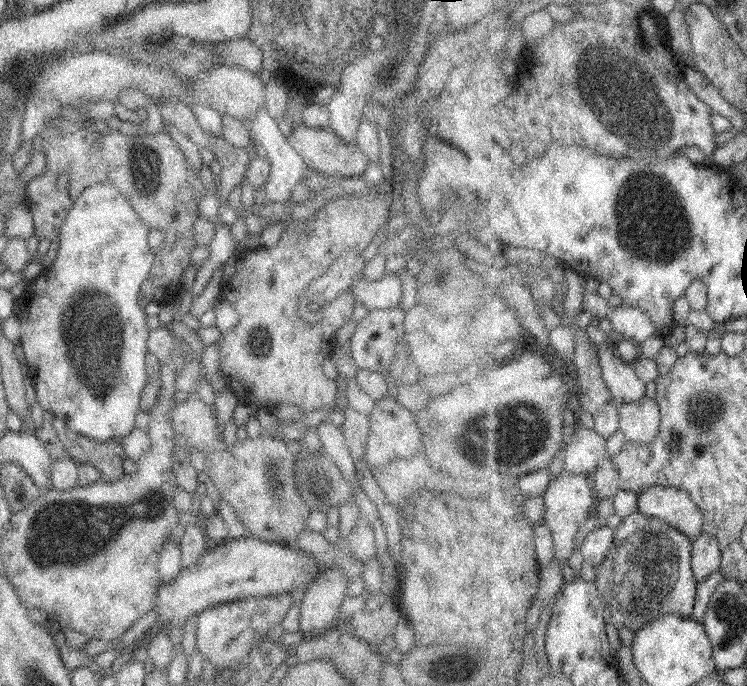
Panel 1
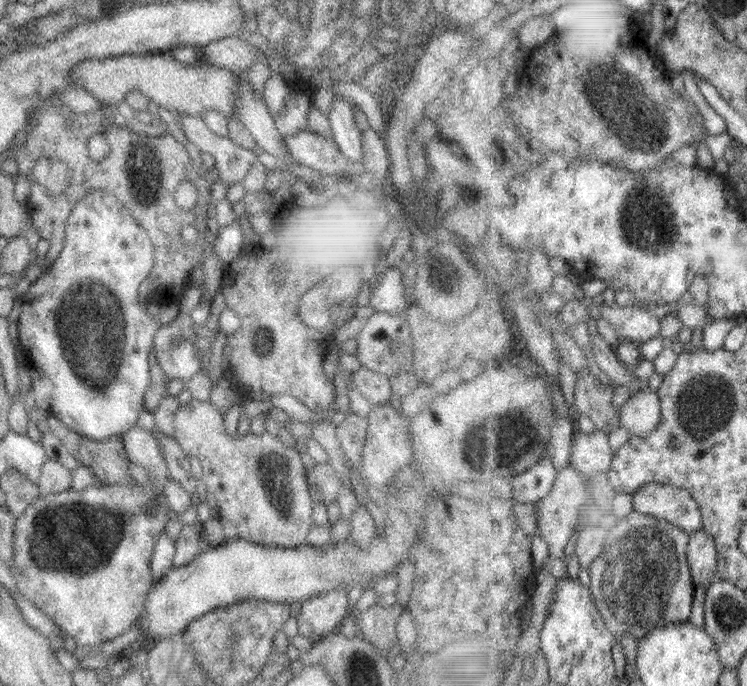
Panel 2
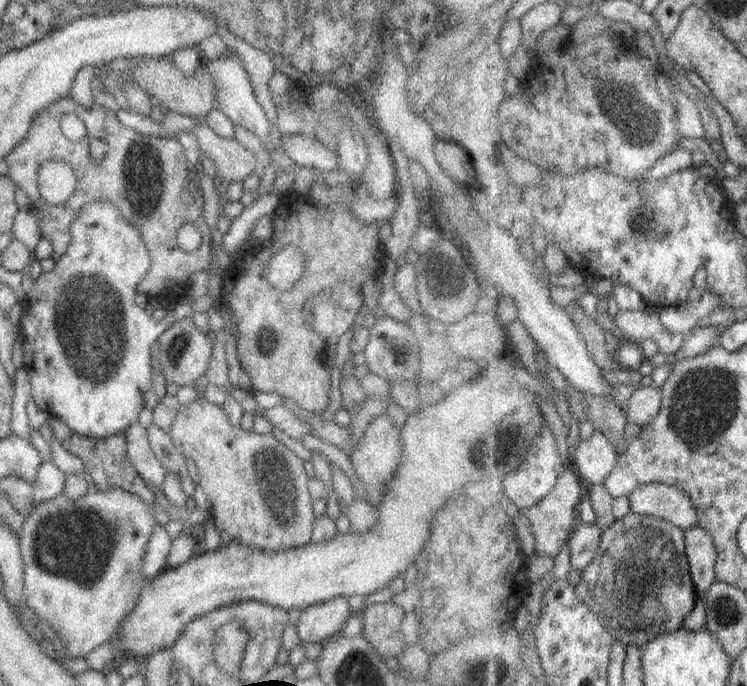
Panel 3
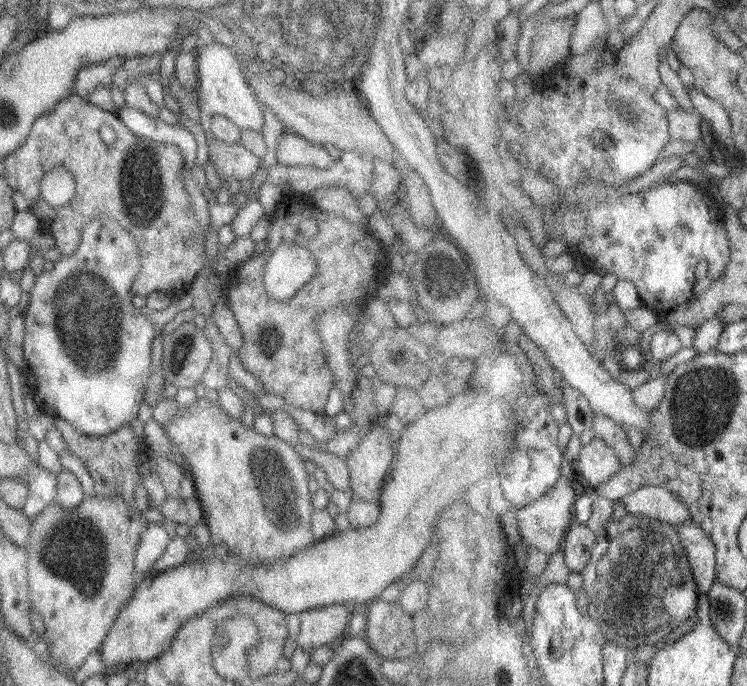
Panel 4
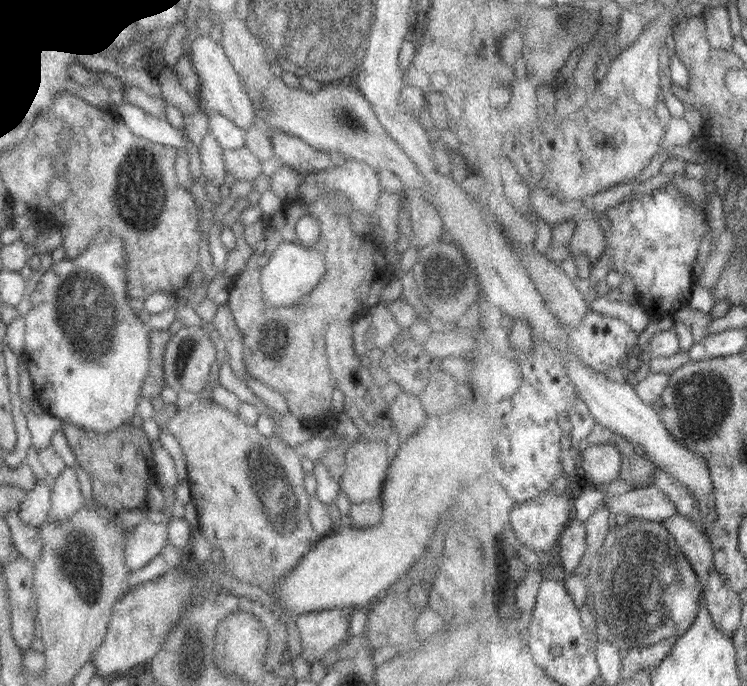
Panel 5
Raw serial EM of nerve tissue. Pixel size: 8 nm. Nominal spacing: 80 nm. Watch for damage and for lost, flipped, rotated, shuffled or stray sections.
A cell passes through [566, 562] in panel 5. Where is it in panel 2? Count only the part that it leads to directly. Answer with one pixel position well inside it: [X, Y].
[591, 543]

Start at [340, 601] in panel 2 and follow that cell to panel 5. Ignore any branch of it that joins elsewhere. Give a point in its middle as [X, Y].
[319, 632]

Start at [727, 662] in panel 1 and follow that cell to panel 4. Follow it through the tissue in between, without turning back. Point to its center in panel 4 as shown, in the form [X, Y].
[727, 606]

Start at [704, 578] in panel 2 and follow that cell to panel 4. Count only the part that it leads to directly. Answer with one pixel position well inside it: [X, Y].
[701, 550]

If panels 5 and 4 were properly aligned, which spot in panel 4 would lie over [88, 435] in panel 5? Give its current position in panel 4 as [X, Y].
[88, 435]

